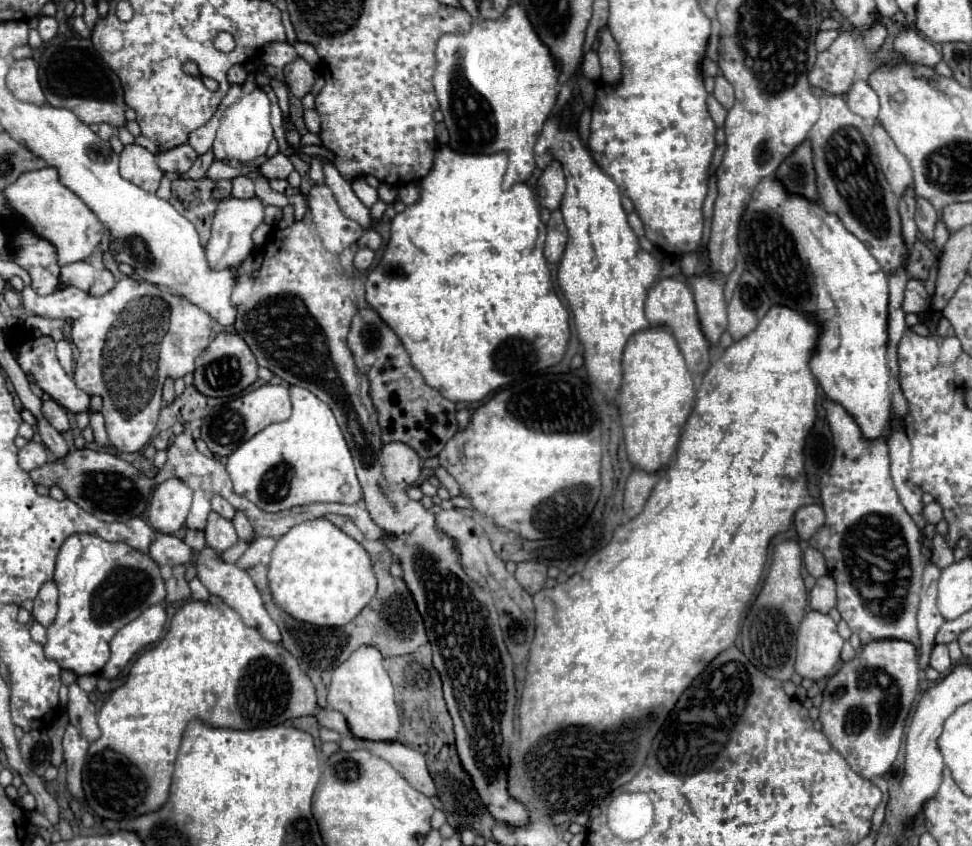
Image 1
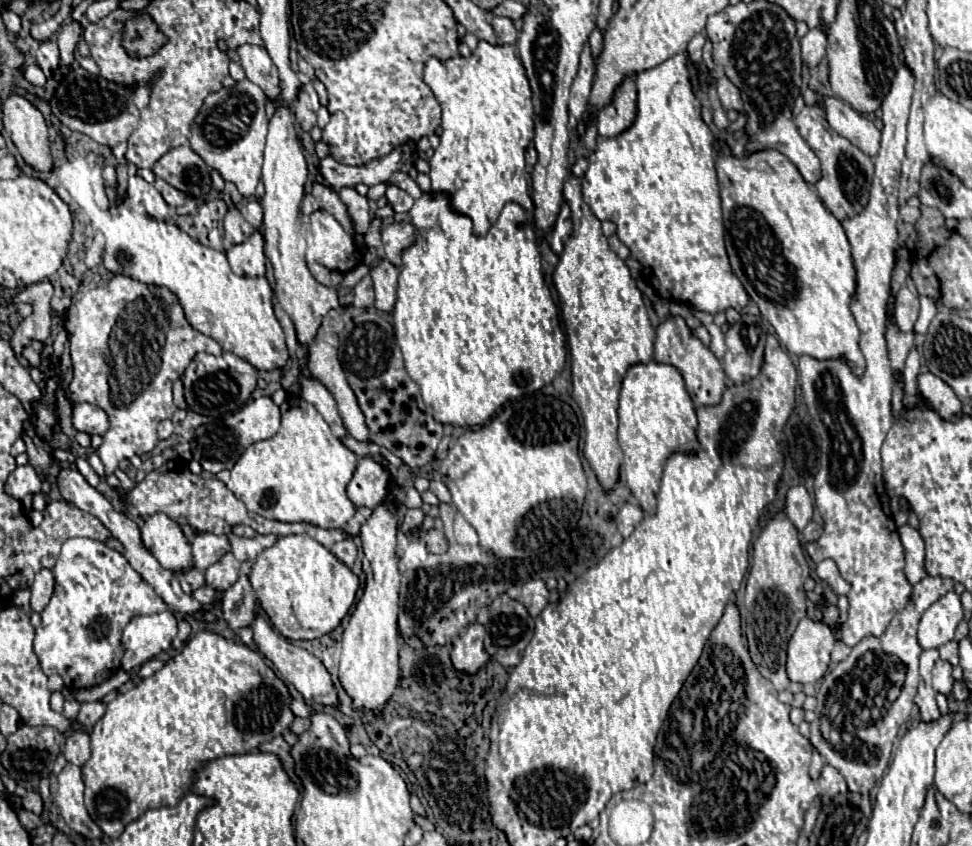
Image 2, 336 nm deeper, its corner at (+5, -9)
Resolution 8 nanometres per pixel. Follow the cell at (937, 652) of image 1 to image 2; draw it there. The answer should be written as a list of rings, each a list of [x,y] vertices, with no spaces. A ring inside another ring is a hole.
[[[938,660],[932,668],[932,686],[934,686],[934,690],[942,692],[942,694],[948,694],[948,692],[952,692],[952,684],[954,684],[952,664],[946,662],[946,660]]]

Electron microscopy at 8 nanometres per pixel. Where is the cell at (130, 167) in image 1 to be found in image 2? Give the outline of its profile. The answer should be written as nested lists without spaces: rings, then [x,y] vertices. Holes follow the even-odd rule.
[[[138,174],[128,178],[128,190],[126,190],[126,194],[128,194],[128,200],[132,204],[142,204],[146,208],[148,216],[158,218],[158,220],[166,218],[168,204],[164,202],[162,194],[152,184],[148,184],[144,178],[140,178]]]

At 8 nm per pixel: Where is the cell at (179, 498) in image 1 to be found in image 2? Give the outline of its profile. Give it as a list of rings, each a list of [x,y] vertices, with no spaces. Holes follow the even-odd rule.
[[[158,512],[145,518],[142,542],[164,568],[172,572],[192,568],[190,544],[180,526],[170,516]]]

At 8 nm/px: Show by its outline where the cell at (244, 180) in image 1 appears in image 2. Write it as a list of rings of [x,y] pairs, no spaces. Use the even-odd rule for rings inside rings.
[[[230,208],[226,218],[224,218],[224,240],[226,240],[226,246],[238,244],[238,242],[242,242],[246,238],[242,222],[244,222],[244,216],[236,208]]]

